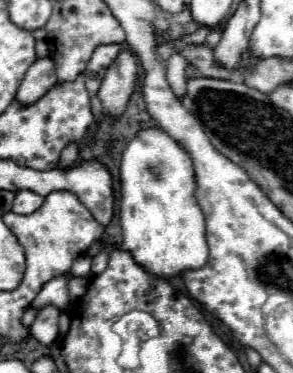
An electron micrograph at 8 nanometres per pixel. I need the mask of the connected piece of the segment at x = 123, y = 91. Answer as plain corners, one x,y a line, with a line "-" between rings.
121,48
115,62
107,68
103,84
99,88
99,98
103,108
111,116
119,116
135,88
137,80
137,58
129,48

